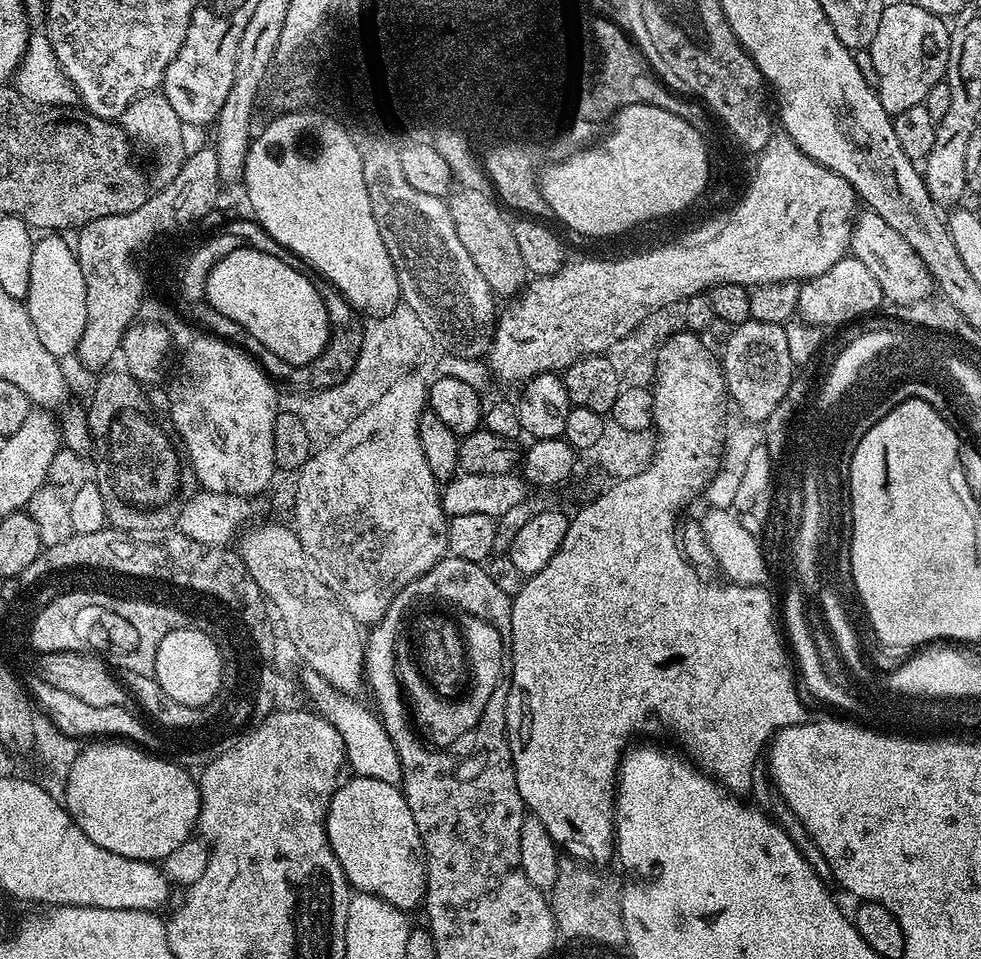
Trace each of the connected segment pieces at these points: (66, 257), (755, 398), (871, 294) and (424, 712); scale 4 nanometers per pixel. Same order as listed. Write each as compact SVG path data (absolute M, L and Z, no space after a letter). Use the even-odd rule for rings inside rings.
M44 234L35 241L30 254L30 290L26 307L30 314L30 322L34 322L34 331L50 354L57 358L71 357L75 353L78 342L82 338L82 330L86 330L86 278L82 278L82 266L78 266L73 247L63 240L60 234Z
M750 319L745 324L733 327L730 338L722 346L722 367L724 369L724 386L727 395L734 398L735 411L746 414L747 420L752 416L765 420L774 413L774 408L787 396L794 381L794 365L790 358L790 345L786 342L784 325L758 322Z
M849 254L834 262L830 270L800 284L798 316L801 321L829 330L828 328L834 327L835 324L848 324L884 303L884 294L878 284L878 278L874 278L874 274L870 274L870 270L866 270L860 260Z
M485 620L479 621L480 640L472 644L472 660L480 664L472 672L472 685L468 688L468 693L461 700L447 700L447 695L441 694L430 685L425 673L420 673L418 665L412 661L410 653L404 646L397 647L396 650L396 676L400 680L401 689L410 705L410 716L418 729L419 735L423 737L429 745L437 749L444 750L455 742L459 736L464 736L479 728L480 719L486 710L486 702L490 702L490 694L494 694L494 686L498 686L500 680L506 676L506 642L498 630Z

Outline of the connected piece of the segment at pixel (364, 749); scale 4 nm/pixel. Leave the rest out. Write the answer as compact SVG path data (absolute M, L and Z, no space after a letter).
M305 671L304 692L308 695L308 700L313 709L319 715L325 716L342 734L344 743L344 755L347 767L358 776L366 778L378 778L378 782L390 782L394 785L400 784L402 778L402 766L398 758L398 750L394 750L394 742L390 742L390 734L382 726L380 717L376 715L371 707L368 708L362 701L356 700L355 695L339 692L326 678L322 678L316 672Z

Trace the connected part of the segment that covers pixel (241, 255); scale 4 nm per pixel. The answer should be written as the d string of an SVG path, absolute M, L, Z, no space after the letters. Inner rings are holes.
M233 248L213 266L204 284L203 295L208 296L207 307L238 322L276 356L277 361L297 366L310 363L325 352L329 338L326 306L319 296L313 278L303 276L291 263L280 261L270 254L253 248Z

